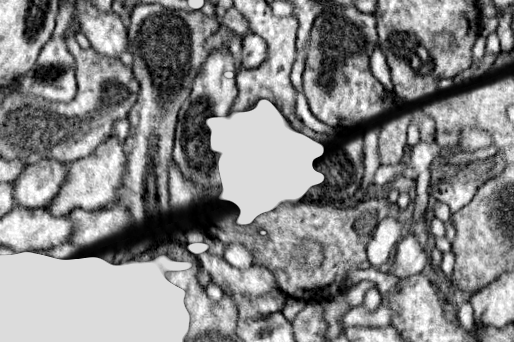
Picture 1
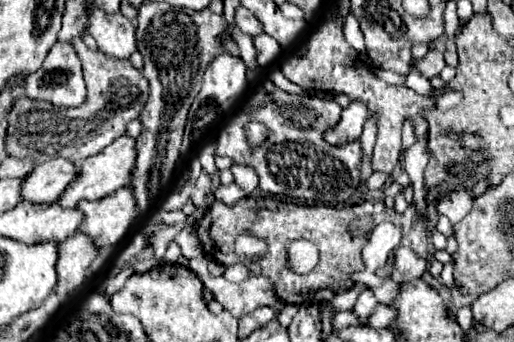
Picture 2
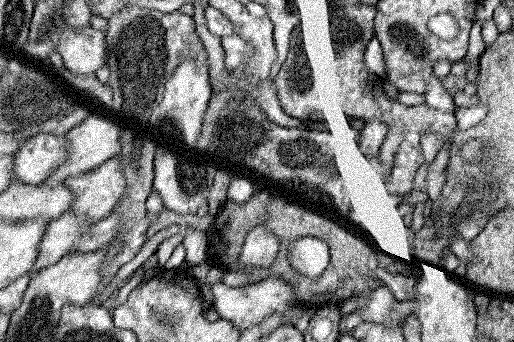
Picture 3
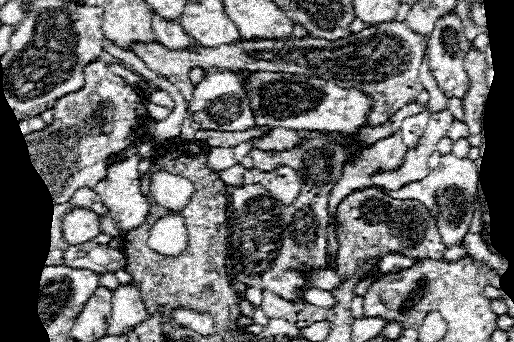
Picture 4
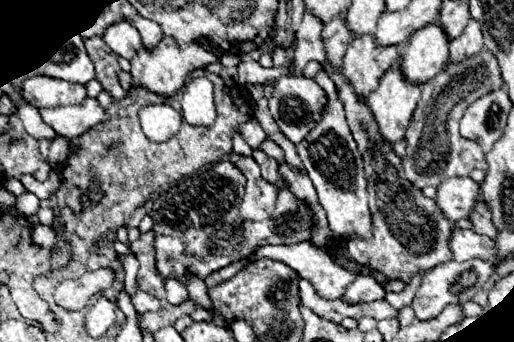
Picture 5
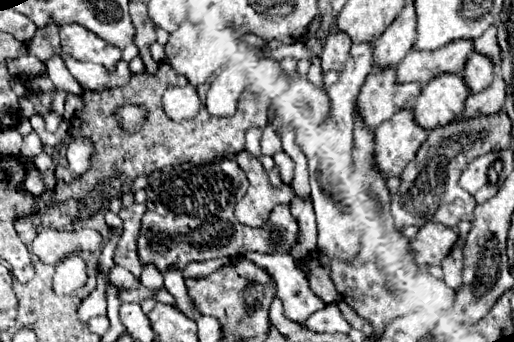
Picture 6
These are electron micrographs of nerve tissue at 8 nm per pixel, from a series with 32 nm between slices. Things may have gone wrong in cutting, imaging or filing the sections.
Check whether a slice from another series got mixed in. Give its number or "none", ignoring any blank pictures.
none

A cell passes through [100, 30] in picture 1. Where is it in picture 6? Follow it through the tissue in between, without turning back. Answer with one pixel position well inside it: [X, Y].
[432, 241]

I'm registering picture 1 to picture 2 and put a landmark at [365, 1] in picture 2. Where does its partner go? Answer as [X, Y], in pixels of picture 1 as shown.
[391, 35]

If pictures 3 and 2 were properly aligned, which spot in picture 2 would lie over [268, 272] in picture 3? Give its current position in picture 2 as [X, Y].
[259, 270]

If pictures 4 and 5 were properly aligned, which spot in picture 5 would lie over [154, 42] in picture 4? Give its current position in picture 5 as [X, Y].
[323, 20]

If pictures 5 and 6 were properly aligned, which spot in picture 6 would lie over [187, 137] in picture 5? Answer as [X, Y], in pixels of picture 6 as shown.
[203, 125]

